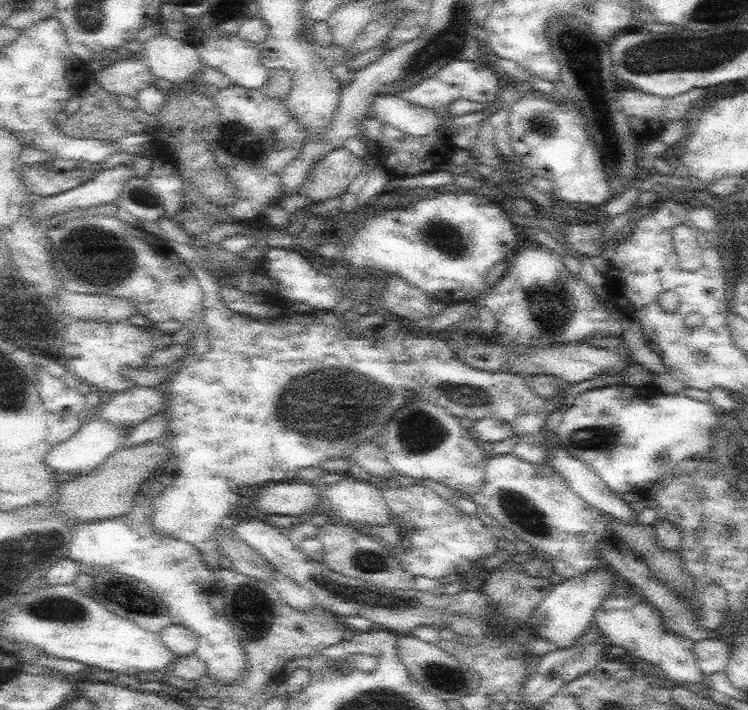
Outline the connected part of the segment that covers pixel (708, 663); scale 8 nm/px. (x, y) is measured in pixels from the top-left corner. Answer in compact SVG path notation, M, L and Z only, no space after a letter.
M714 637L699 640L693 649L702 672L708 676L725 670L731 657L732 644L724 638Z

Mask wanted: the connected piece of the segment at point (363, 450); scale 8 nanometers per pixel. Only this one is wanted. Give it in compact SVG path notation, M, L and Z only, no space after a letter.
M379 440L359 444L354 456L356 458L353 461L374 477L394 478L398 475L398 472L388 463L384 447L379 447Z

